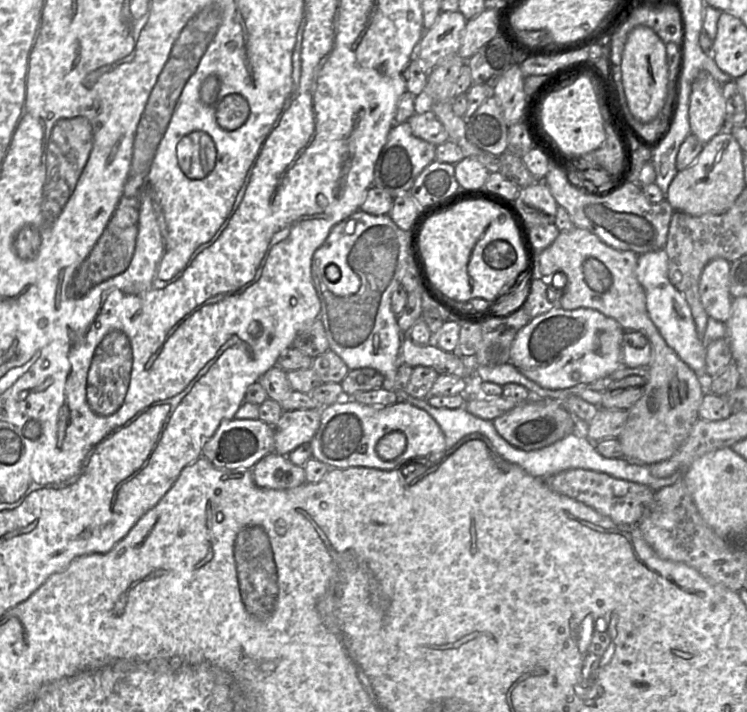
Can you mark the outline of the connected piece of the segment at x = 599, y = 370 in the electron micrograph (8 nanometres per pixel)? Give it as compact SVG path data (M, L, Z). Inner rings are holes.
M557 306L532 318L518 331L510 349L509 363L546 389L588 385L608 377L622 366L621 345L624 332L624 328L615 319L597 310L564 310Z

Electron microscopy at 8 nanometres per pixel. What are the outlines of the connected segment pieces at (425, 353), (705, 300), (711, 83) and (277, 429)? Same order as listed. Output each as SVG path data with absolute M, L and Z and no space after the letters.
M404 334L400 345L400 363L406 363L412 368L417 366L430 367L438 374L460 378L470 377L478 366L475 355L460 356L457 353L457 348L456 351L447 352L437 347L435 343L419 345Z
M713 259L704 267L699 284L701 303L707 315L723 323L731 316L730 268L731 263L726 259Z
M700 71L692 83L688 108L690 133L702 144L726 129L722 86L707 71Z
M321 409L284 411L274 427L274 452L287 456L297 447L310 443L320 426Z

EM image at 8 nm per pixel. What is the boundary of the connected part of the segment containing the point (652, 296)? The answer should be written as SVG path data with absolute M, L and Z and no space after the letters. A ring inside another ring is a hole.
M666 250L647 252L638 256L635 275L646 295L646 309L652 322L666 343L699 376L705 376L706 348L698 337L690 307L668 278L668 256Z

